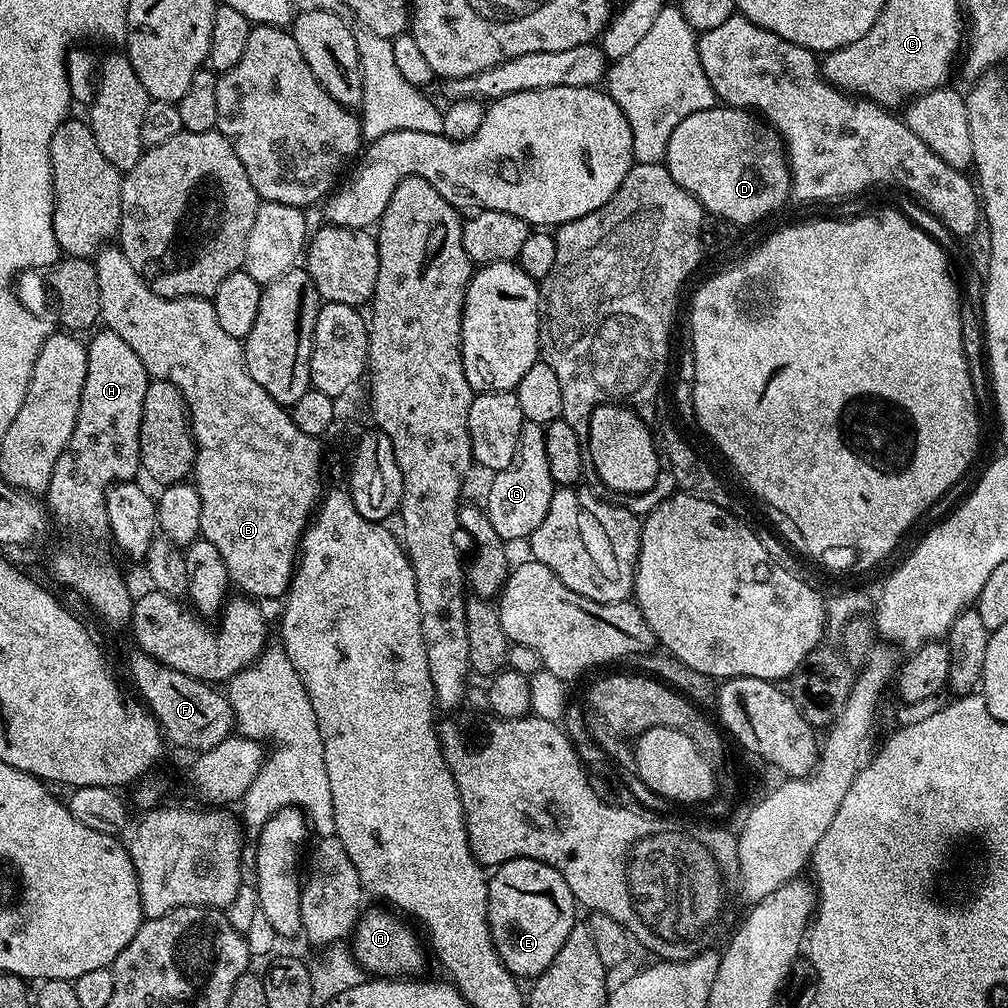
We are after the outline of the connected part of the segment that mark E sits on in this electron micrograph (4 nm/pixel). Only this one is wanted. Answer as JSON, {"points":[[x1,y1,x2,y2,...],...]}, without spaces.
{"points":[[518,858,499,865,488,881,488,929,498,958,517,978,535,978,554,962,562,942,578,923,578,905,566,878,541,860]]}

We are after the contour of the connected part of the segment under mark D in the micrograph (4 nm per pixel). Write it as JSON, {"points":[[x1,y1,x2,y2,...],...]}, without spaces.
{"points":[[717,106,698,110,690,118,682,118,670,134,663,163,670,178,692,195,709,217,729,220,730,223,743,226,776,212,787,200,790,200,792,178,788,171,788,158,784,151,784,141,771,124,765,122,755,111,747,108]]}

